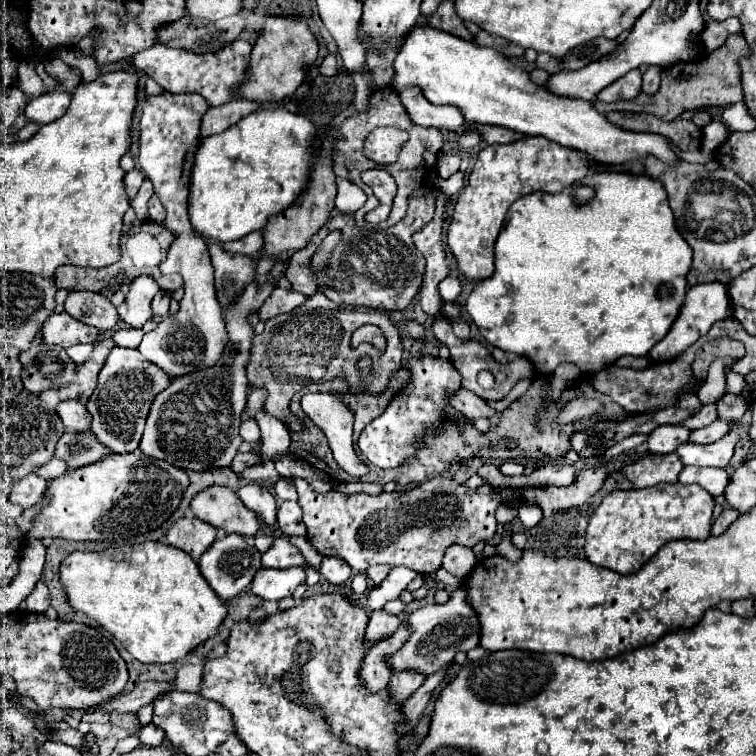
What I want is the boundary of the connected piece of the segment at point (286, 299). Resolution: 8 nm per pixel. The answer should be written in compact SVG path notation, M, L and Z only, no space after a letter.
M276 288L270 298L262 304L262 308L258 310L258 318L262 322L278 316L278 314L286 314L292 312L294 308L302 306L306 302L306 296L302 296L300 292L284 292L282 288Z

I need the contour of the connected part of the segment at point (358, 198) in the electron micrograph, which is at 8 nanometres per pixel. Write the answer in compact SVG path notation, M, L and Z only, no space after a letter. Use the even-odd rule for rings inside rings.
M338 178L338 196L336 196L336 208L344 214L354 214L358 208L364 206L366 202L366 194L364 190L360 190L356 184L352 184L350 180Z

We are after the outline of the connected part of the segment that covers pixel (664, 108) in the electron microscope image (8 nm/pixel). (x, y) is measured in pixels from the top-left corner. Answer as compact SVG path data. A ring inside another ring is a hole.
M740 32L732 34L732 36L728 36L728 40L718 50L708 54L706 60L688 62L688 64L676 64L676 66L664 70L662 72L662 86L660 86L660 90L656 94L648 96L648 94L640 92L634 100L620 100L620 102L614 102L614 104L594 102L594 106L596 106L596 110L600 114L608 114L610 110L646 112L646 114L654 114L656 118L660 118L664 122L672 122L684 110L702 110L702 108L710 108L710 106L726 108L730 104L742 102L740 60L746 58L748 54L750 54L750 50L748 50L748 44L746 44L744 36Z

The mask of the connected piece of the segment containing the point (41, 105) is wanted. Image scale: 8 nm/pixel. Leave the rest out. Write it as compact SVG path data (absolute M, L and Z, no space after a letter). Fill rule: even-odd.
M54 90L50 94L42 94L34 98L24 108L24 116L36 124L50 124L60 116L64 116L64 112L68 110L68 104L70 104L70 94L66 94L64 90Z

